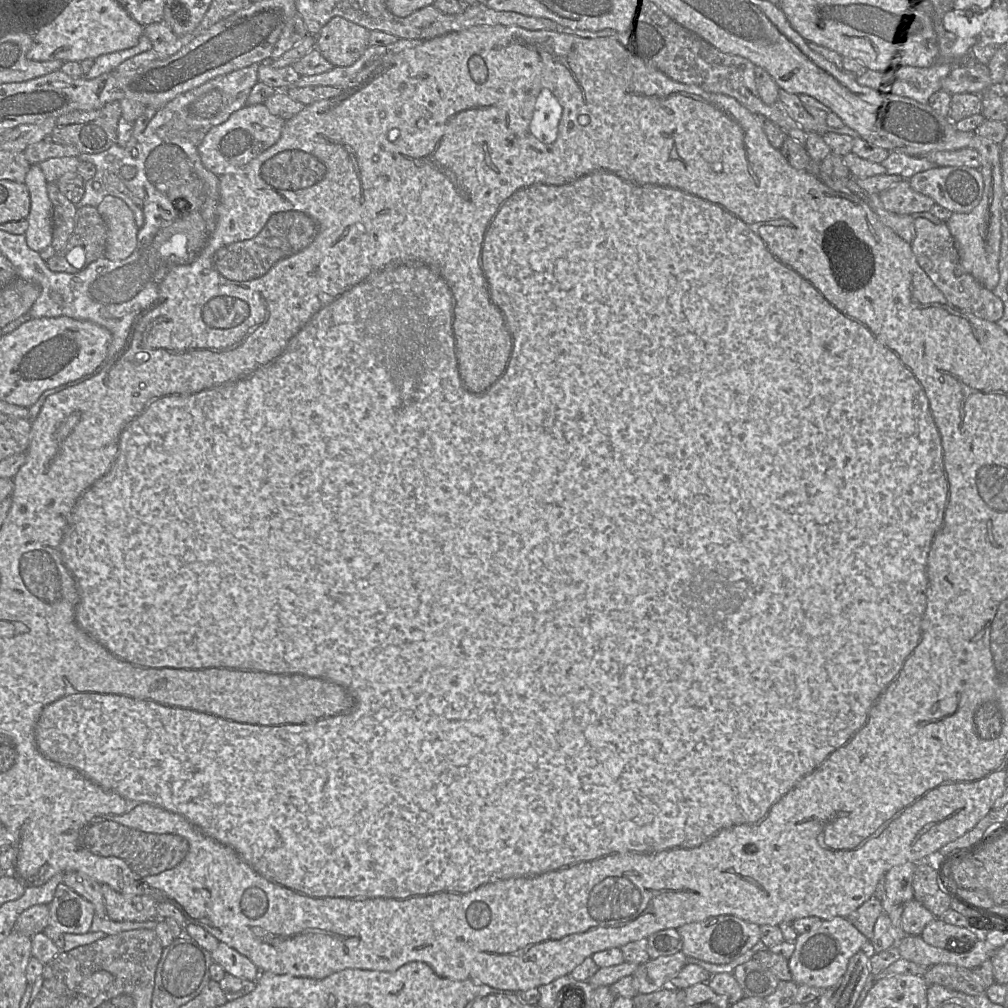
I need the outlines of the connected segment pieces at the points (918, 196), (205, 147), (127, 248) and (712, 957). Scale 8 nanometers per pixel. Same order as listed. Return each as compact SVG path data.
M906 179L880 193L879 199L887 211L901 215L927 212L935 204L932 198L912 189Z
M264 104L245 105L223 123L213 127L199 145L199 154L206 169L221 176L248 164L252 159L273 146L280 138L285 121L269 112Z
M106 196L97 210L107 225L104 257L112 261L128 258L137 246L139 230L133 212L122 199L115 196Z
M733 915L713 916L685 924L677 930L682 939L681 951L686 957L713 964L727 964L760 942L760 926Z

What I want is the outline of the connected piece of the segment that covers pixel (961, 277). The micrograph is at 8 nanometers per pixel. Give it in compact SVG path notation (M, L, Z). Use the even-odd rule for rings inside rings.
M926 218L914 221L915 237L911 243L913 254L920 267L953 307L977 318L997 322L1003 315L1003 303L991 290L985 288L972 275L962 271L954 238L946 223L933 224Z

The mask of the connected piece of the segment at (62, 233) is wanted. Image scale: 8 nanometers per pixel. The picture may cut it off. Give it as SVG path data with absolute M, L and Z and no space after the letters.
M47 183L48 197L52 203L52 241L50 245L39 252L43 261L48 261L58 253L67 243L76 226L77 206L68 200L59 190L55 183Z

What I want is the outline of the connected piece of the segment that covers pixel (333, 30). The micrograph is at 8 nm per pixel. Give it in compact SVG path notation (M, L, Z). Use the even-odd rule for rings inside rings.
M333 17L316 36L315 48L333 67L354 64L369 46L370 31L342 17Z

